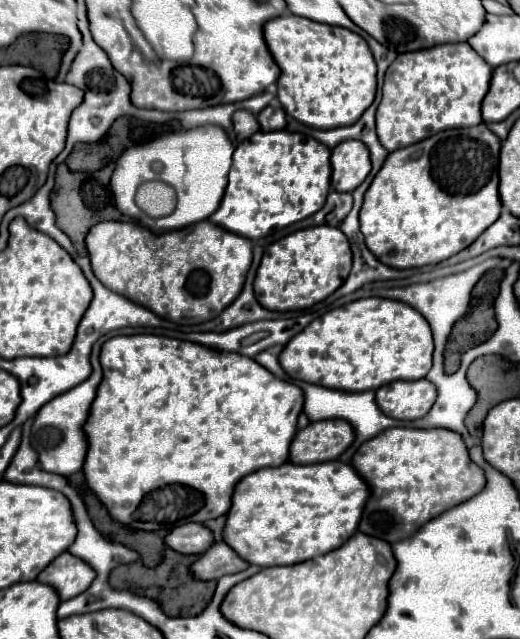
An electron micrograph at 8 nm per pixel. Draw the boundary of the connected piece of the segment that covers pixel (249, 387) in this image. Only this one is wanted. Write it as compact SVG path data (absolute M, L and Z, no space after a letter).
M135 334L135 336L115 336L107 340L101 346L99 362L103 368L103 380L97 388L97 396L91 404L87 422L83 426L87 436L87 458L83 464L83 474L87 486L95 492L95 496L103 502L111 518L115 518L121 524L127 524L137 530L157 532L157 530L173 530L175 526L187 524L187 522L207 522L211 518L219 518L227 514L231 506L231 494L235 484L261 468L275 468L289 458L289 444L295 436L297 416L303 410L303 392L289 382L283 382L275 378L269 370L265 370L261 364L257 364L251 358L243 358L241 354L215 354L215 350L207 350L205 346L165 338L165 336L153 336L153 334Z

